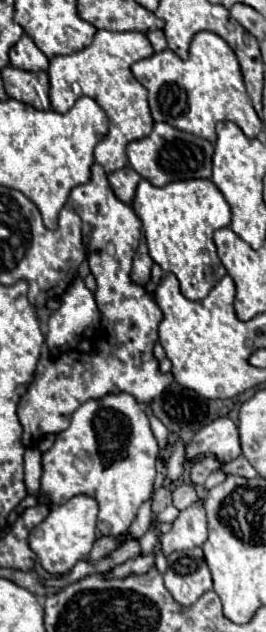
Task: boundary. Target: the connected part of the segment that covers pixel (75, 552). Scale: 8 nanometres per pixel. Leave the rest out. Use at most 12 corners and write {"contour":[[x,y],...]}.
{"contour":[[80,494],[50,510],[28,544],[68,574],[96,540],[98,504]]}

